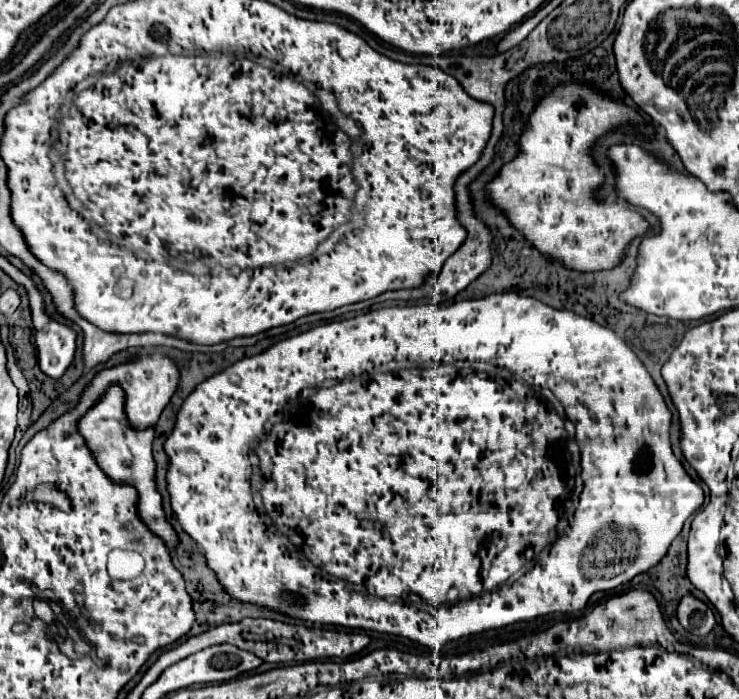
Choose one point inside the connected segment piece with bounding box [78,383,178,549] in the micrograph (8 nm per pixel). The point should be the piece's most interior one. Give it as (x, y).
(124, 453)

